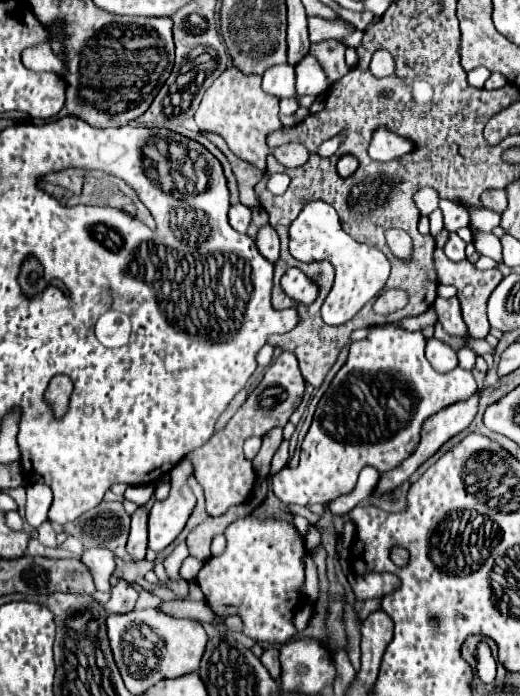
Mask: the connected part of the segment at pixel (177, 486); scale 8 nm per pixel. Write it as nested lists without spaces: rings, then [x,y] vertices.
[[[183,460],[171,470],[171,494],[163,502],[155,502],[149,512],[149,548],[161,552],[185,528],[193,508],[195,494],[187,486],[191,462]]]

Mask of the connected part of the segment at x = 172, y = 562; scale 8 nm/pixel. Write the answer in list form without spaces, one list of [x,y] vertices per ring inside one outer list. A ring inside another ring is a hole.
[[[181,542],[181,544],[163,560],[163,566],[165,566],[165,572],[167,572],[169,580],[181,580],[179,568],[181,568],[181,562],[183,562],[187,556],[189,556],[187,546],[185,546],[185,542]]]

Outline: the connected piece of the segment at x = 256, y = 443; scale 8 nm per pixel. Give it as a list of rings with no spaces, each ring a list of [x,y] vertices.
[[[251,436],[251,438],[245,440],[245,456],[247,456],[249,460],[253,460],[253,458],[257,456],[259,448],[261,448],[261,438],[259,438],[259,436]]]

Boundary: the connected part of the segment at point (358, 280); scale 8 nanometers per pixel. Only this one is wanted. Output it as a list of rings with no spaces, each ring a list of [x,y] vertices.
[[[321,200],[303,206],[299,216],[293,220],[289,228],[289,252],[293,258],[301,262],[327,260],[333,264],[335,284],[321,308],[321,316],[325,324],[343,324],[351,320],[365,303],[379,295],[390,275],[391,265],[387,256],[367,244],[359,244],[357,240],[353,240],[341,228],[337,212]]]

